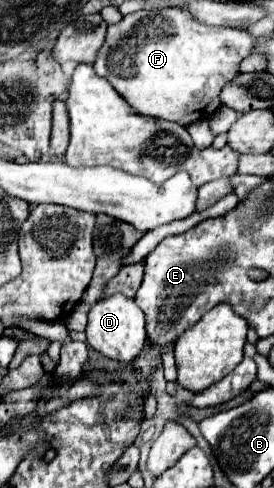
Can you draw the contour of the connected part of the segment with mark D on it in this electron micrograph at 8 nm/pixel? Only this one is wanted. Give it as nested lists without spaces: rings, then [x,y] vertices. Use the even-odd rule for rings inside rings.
[[[117,293],[117,295],[97,301],[91,307],[89,321],[87,321],[87,343],[101,355],[105,355],[113,361],[131,363],[139,355],[139,351],[145,347],[145,339],[147,339],[145,317],[133,299],[127,299]]]

